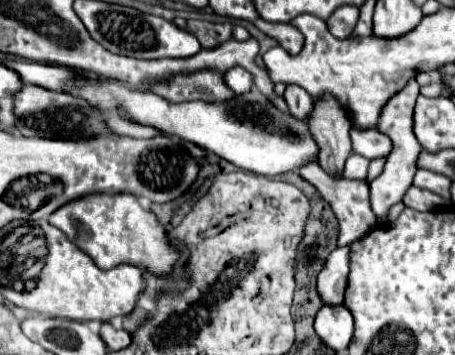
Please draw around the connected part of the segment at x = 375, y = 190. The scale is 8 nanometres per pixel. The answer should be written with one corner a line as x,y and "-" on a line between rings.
414,77
414,81
410,81
410,85
406,85
406,89
398,91
398,95
394,95
382,107
380,121
376,125
376,129
382,129
382,133
386,133
392,141
392,151
388,155
384,171
374,181
370,181
370,201
372,201
372,209
378,217
378,223
384,223
386,211
394,203
402,201
402,197
408,191
408,187
412,185
412,179
414,179
414,173
416,173
416,161
418,161
418,153
422,151
422,147
420,147
420,143
416,141
416,137
412,133
412,109
414,109
418,93
420,93
420,85

